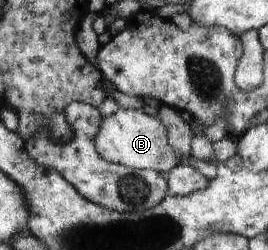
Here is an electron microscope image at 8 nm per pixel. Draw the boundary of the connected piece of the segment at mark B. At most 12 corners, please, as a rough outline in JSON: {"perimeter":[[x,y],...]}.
{"perimeter":[[141,108],[103,117],[104,160],[165,175],[186,164],[208,179],[215,164],[184,163],[164,124]]}

